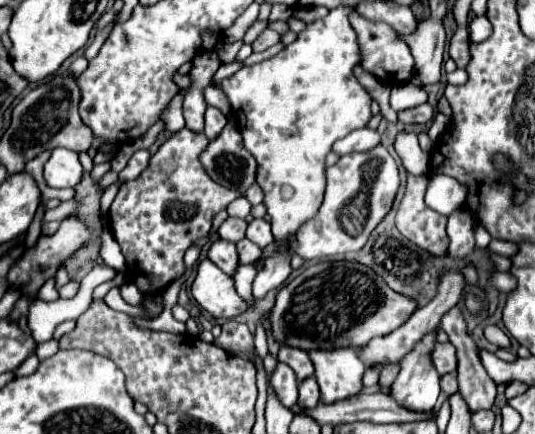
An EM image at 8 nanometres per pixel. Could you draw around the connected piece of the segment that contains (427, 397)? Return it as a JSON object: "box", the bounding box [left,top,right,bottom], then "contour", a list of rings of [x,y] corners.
{"box":[390,333,440,413],"contour":[[[436,333],[426,335],[402,359],[402,369],[390,387],[390,397],[398,405],[414,413],[432,411],[440,395],[440,385],[438,385],[440,375],[430,363],[430,349],[434,347],[434,343],[436,343]]]}

